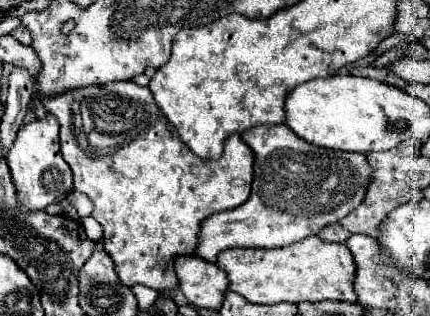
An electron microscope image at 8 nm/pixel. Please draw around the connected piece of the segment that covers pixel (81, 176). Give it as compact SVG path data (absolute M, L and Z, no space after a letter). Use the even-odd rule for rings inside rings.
M113 81L103 87L81 87L55 97L41 97L41 101L47 111L53 113L61 123L61 153L73 171L73 189L85 193L93 201L91 215L103 227L105 251L113 259L115 271L123 285L131 287L139 283L159 293L175 287L177 283L171 273L167 273L165 279L165 263L169 271L177 255L193 255L201 221L213 213L239 207L247 201L251 193L255 157L247 143L241 139L241 135L235 133L227 137L223 153L215 161L195 157L195 153L191 153L191 149L179 139L179 133L169 125L167 117L155 105L149 87L139 87L133 81ZM81 109L89 109L93 119L99 117L101 121L105 121L105 133L123 135L125 145L121 145L119 151L111 153L109 157L93 157L93 145L77 145L77 137L73 137L73 117L77 117Z

